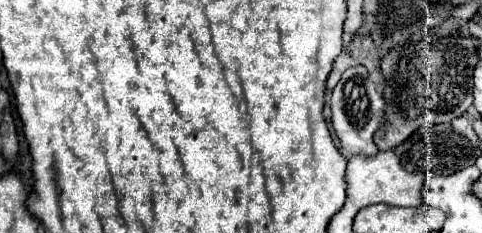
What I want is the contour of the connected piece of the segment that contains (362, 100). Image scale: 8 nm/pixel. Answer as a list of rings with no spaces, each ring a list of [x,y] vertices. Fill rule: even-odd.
[[[362,65],[350,67],[344,71],[342,79],[332,91],[332,125],[340,139],[340,149],[346,157],[362,155],[362,157],[374,157],[378,153],[378,147],[372,141],[372,135],[376,129],[386,125],[386,101],[376,91],[376,85],[368,79],[368,71]]]

